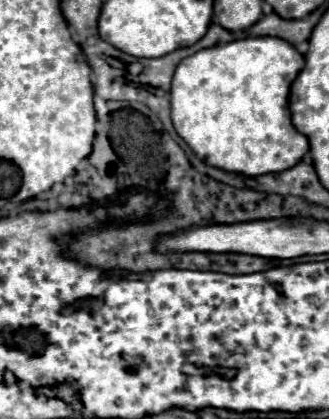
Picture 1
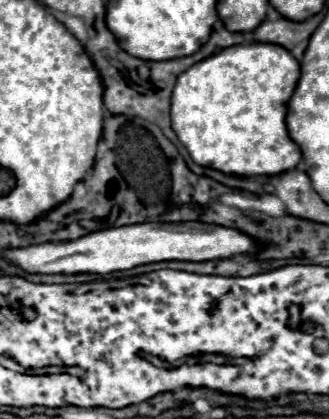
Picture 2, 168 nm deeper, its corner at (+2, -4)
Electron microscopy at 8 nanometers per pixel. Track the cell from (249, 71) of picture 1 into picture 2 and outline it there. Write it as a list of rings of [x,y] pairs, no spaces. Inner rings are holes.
[[[250,43],[220,49],[178,75],[172,91],[172,129],[196,165],[214,167],[216,171],[238,177],[278,175],[290,171],[302,159],[300,147],[290,139],[284,121],[286,103],[296,89],[298,79],[300,63],[280,45]]]

